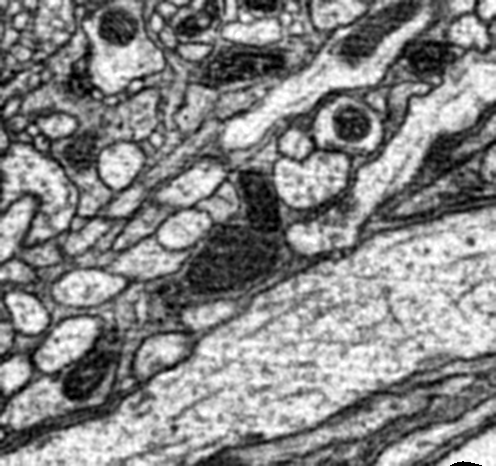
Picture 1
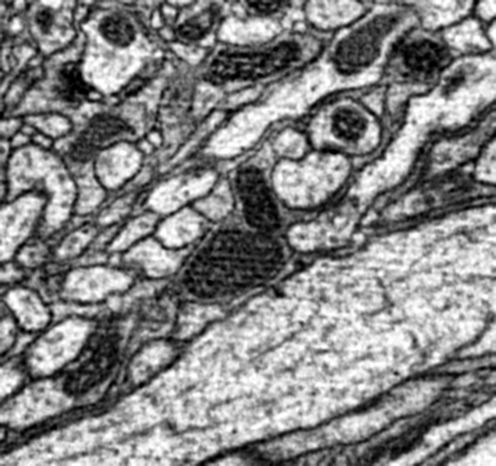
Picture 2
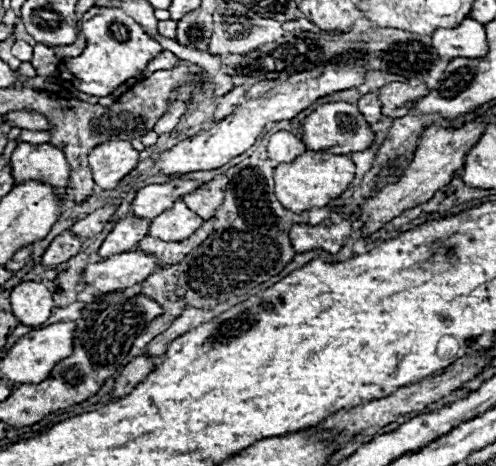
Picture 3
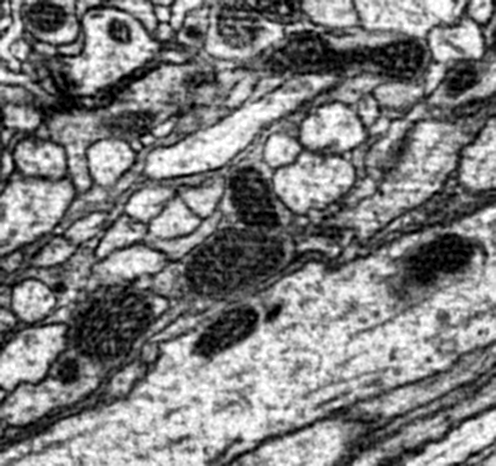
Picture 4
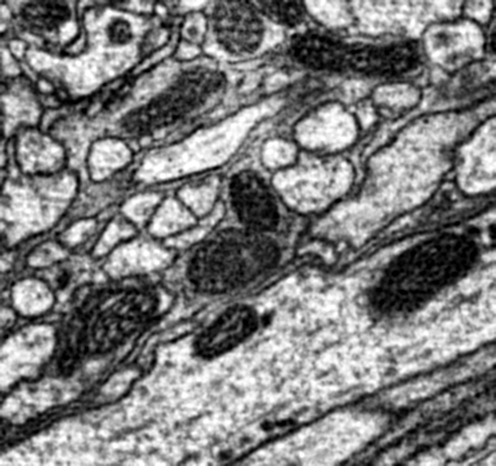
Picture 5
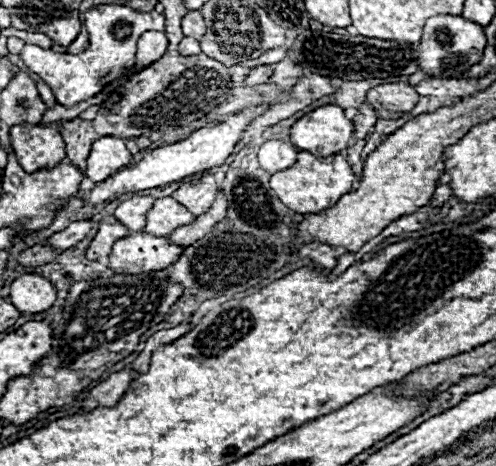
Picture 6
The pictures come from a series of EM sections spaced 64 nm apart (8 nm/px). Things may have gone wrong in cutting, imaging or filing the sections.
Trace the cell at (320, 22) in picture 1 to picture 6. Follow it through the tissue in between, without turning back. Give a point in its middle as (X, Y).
(330, 7)

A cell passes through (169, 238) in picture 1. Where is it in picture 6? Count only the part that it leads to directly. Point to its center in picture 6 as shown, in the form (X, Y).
(168, 215)

